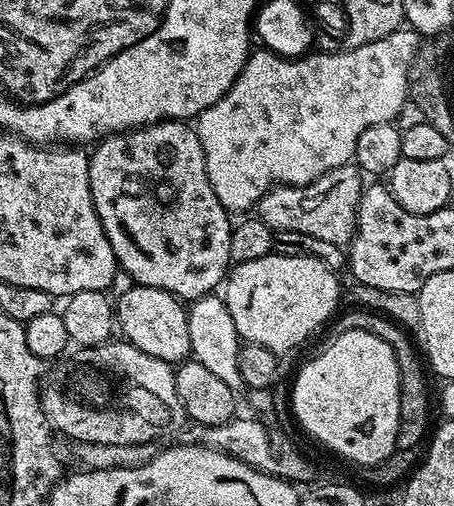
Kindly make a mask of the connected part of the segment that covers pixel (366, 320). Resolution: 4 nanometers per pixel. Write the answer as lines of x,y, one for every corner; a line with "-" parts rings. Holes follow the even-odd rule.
349,308
349,311
341,318
339,324
341,330
362,330
371,332
379,336
393,349
393,355
399,368
399,428
397,429
396,449
409,450
412,446
417,446
426,437
429,426
429,382
425,379
427,375
426,367
419,357
419,350
413,347
413,342
408,338
406,331
398,326
392,318
386,318
383,314
378,314
372,310
364,308
-
417,354
418,358
417,359
-
425,429
426,434
425,434
-
425,434
425,435
424,435

